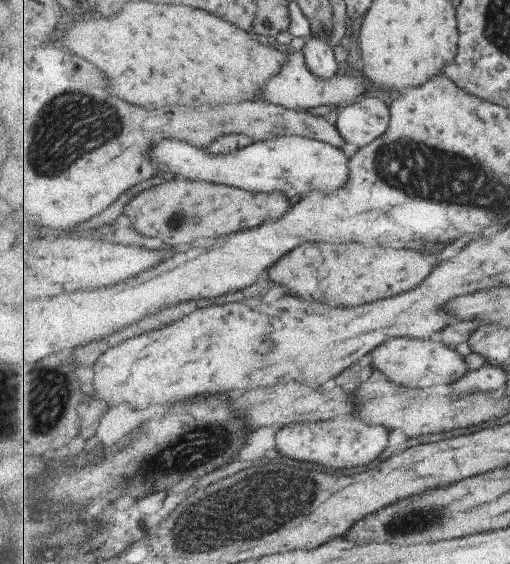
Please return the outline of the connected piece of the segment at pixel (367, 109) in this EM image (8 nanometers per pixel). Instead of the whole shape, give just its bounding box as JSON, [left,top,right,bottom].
[336,96,390,148]

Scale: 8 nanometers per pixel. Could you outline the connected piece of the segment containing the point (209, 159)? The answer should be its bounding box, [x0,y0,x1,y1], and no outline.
[147,135,349,201]

